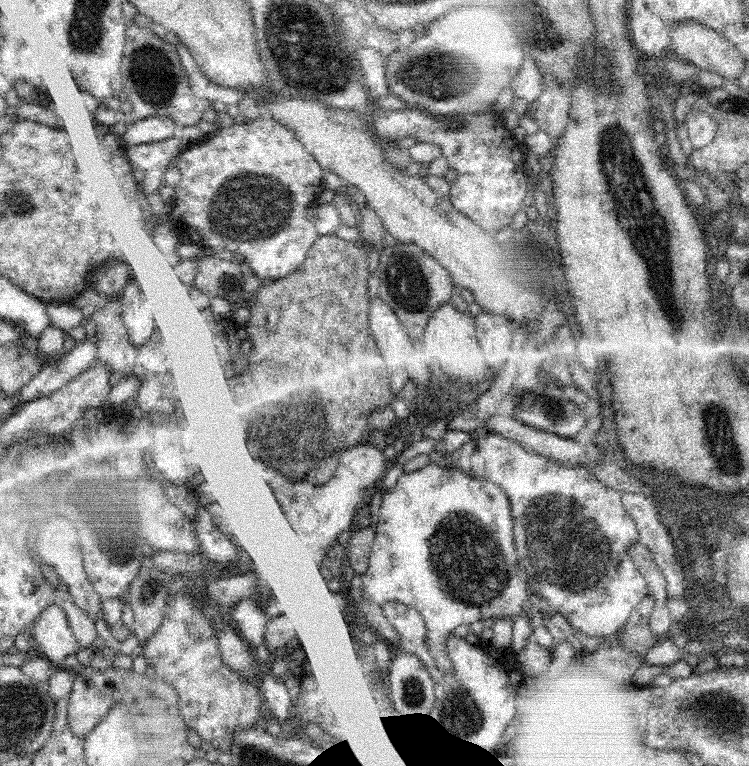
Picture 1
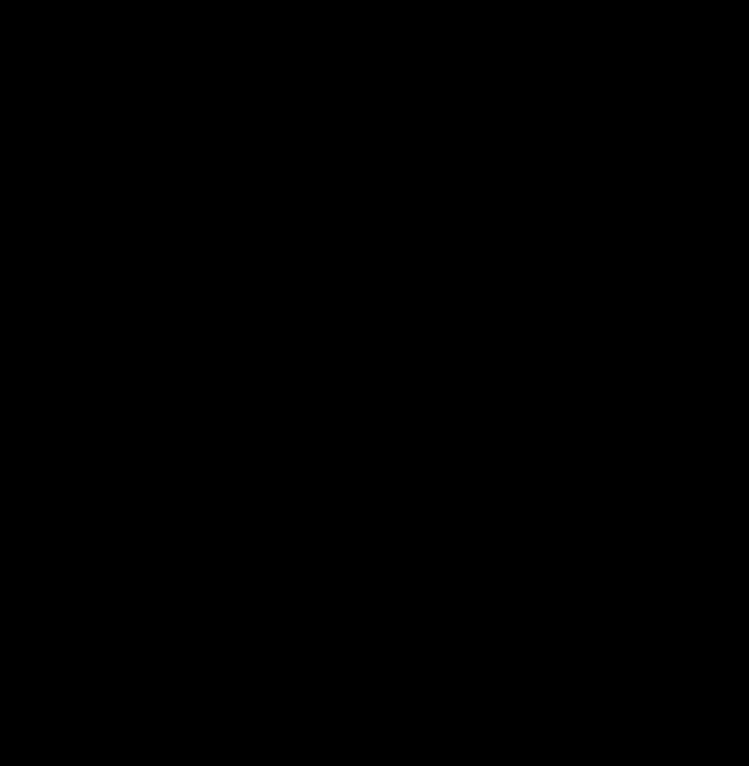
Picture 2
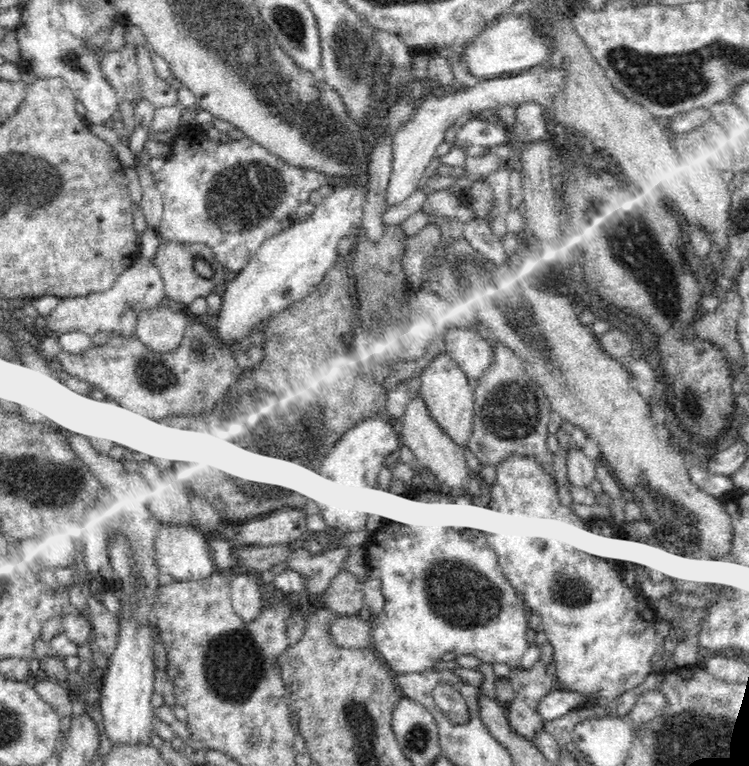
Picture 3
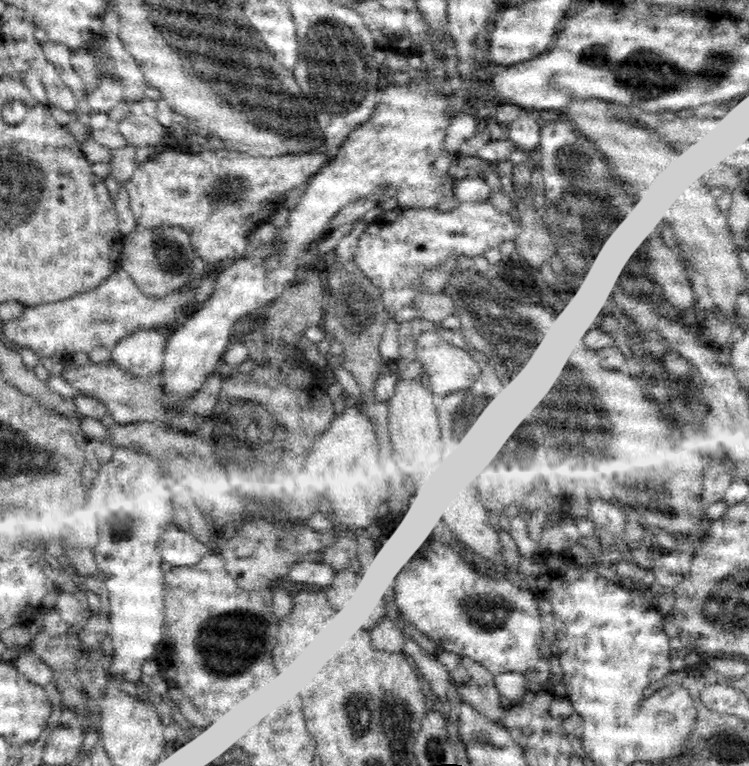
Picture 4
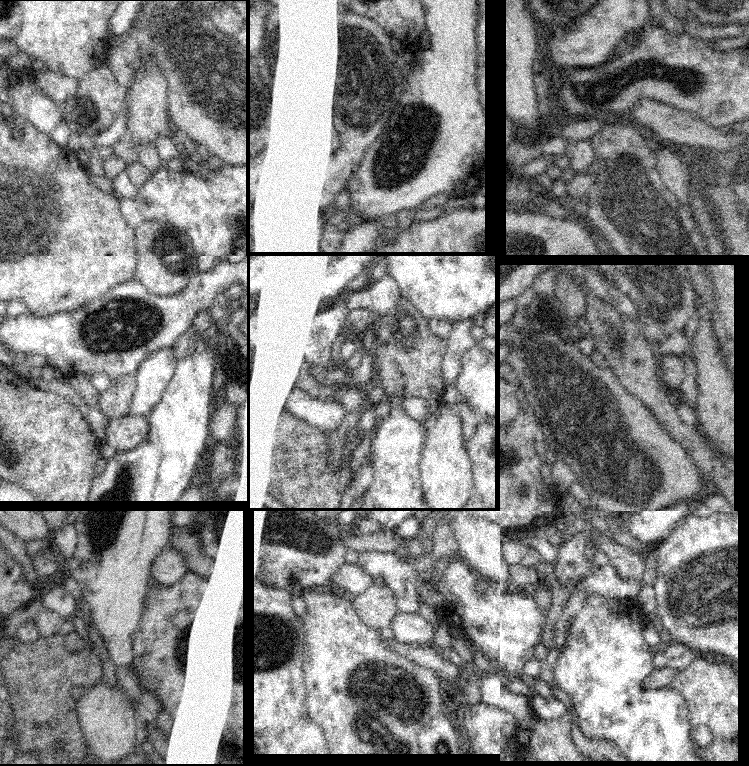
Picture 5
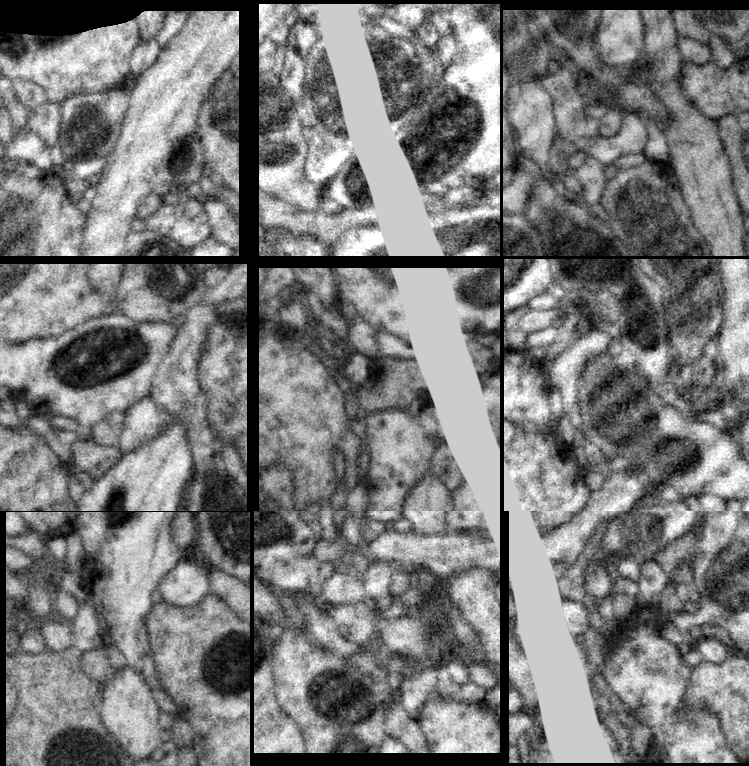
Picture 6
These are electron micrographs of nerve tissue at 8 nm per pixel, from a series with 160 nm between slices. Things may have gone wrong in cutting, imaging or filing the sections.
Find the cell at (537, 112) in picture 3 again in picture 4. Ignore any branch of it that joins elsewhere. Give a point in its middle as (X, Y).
(524, 132)

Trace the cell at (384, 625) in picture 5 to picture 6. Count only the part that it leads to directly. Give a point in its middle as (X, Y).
(356, 623)

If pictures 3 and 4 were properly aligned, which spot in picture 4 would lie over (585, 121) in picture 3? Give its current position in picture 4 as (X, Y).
(570, 116)

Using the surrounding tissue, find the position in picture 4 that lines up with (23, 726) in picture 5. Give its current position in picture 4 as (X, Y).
(51, 721)

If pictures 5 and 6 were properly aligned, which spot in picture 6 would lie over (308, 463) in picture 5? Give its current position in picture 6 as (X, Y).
(298, 479)

